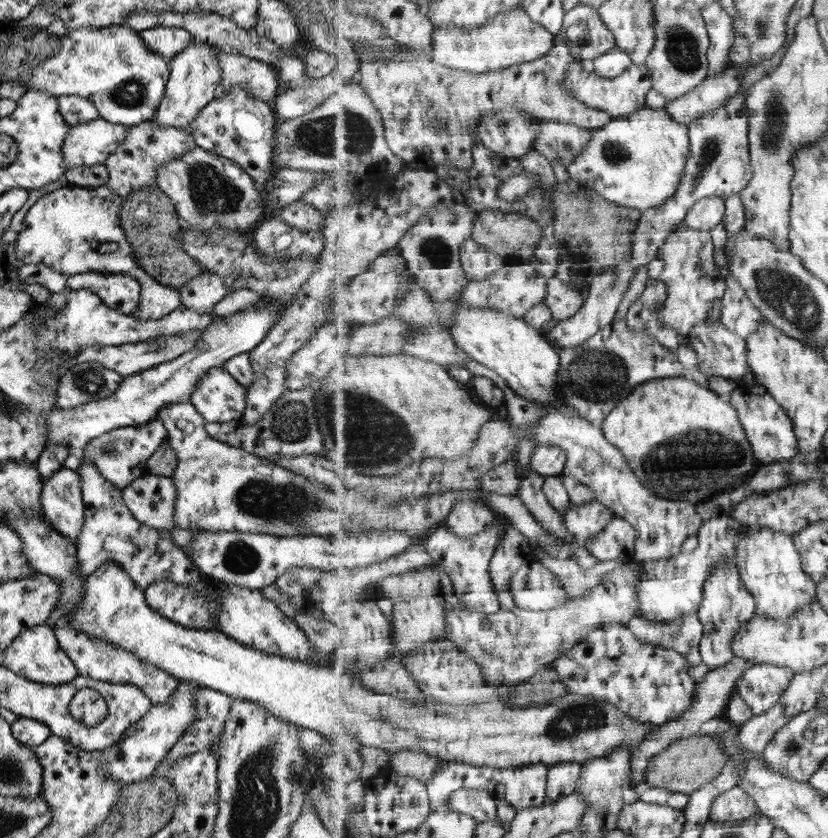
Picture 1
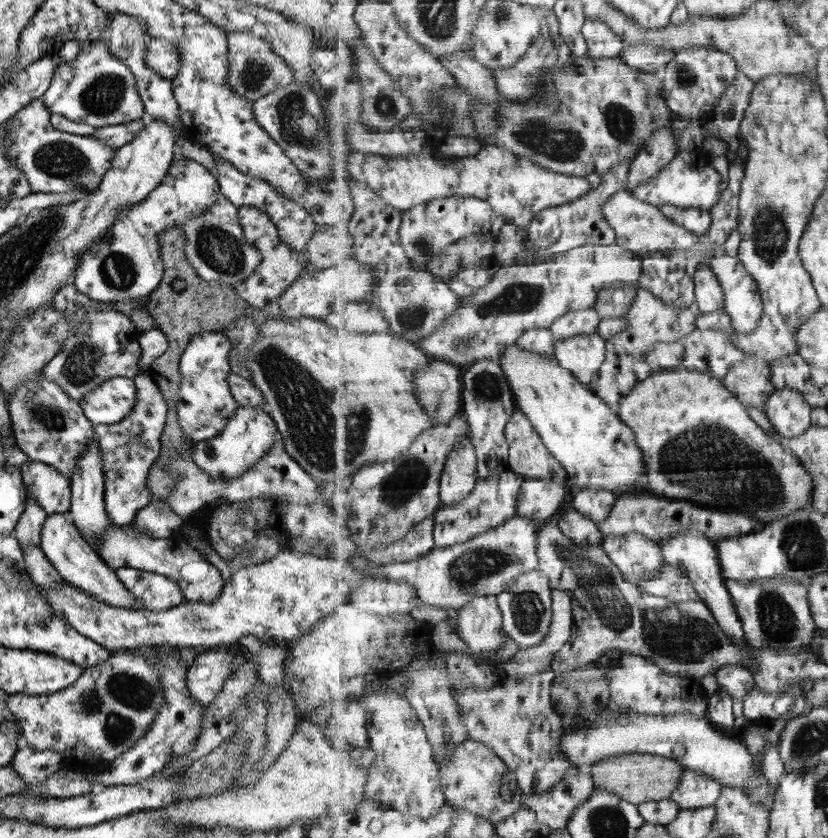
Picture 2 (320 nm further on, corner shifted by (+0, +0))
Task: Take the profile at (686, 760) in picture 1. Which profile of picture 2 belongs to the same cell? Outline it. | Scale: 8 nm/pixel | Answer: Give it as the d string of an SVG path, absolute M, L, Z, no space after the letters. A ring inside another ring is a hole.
M631 753L604 758L591 766L590 772L596 788L608 790L623 800L640 805L671 798L682 779L684 767L679 761L664 756Z

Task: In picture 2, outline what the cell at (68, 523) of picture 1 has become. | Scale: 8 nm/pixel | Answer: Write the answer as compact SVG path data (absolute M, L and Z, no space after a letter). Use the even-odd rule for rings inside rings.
M67 511L54 512L45 517L37 545L62 580L71 586L113 608L136 608L136 602L132 599L130 592L119 582L113 569L97 556L87 540L81 536L74 523L69 520Z

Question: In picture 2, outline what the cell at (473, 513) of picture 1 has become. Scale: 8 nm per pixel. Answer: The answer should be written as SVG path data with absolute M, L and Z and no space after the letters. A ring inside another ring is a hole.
M463 441L446 460L441 490L443 504L457 504L471 496L479 480L476 446Z

